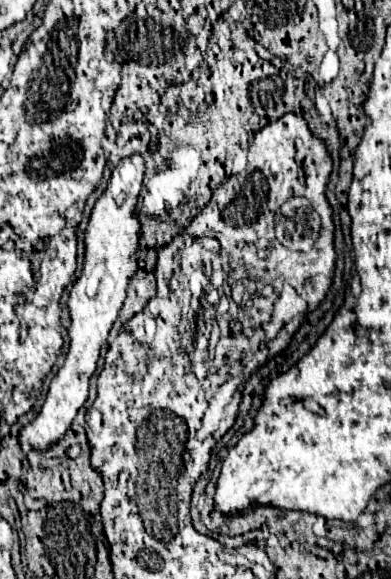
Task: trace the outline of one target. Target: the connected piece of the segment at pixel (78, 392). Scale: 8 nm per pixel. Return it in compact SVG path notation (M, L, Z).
M131 154L123 158L121 164L115 168L103 196L95 202L87 230L85 230L85 262L79 280L73 284L69 294L69 338L71 346L65 356L63 366L51 380L47 398L39 414L23 426L19 434L19 444L27 444L37 452L47 452L55 446L65 432L69 430L73 418L77 416L79 408L85 404L89 396L89 380L95 374L99 352L103 342L109 336L109 330L125 302L125 292L129 280L139 270L139 240L143 238L143 226L137 218L137 200L143 190L147 166L141 154Z

